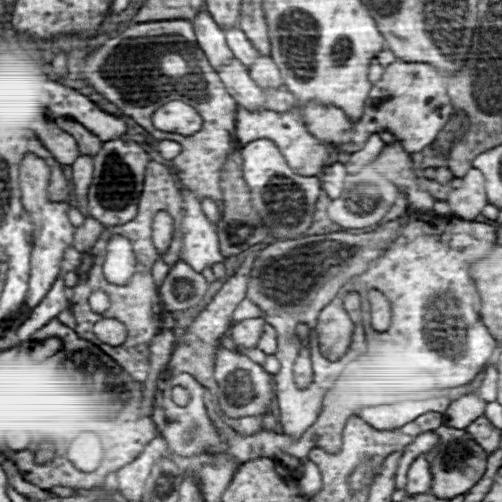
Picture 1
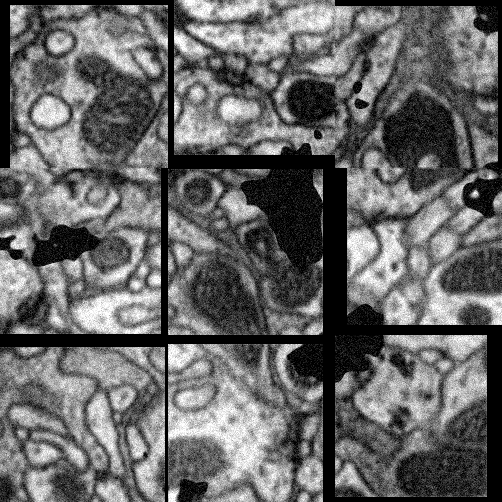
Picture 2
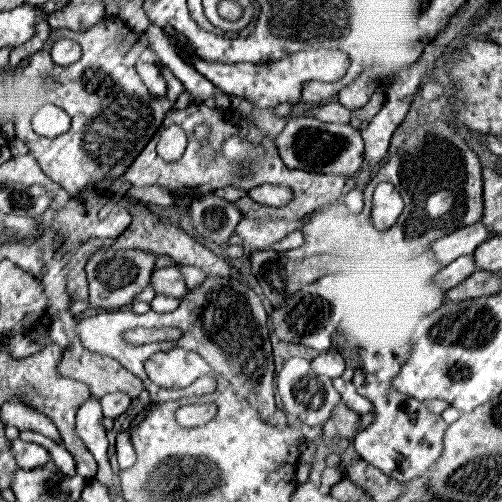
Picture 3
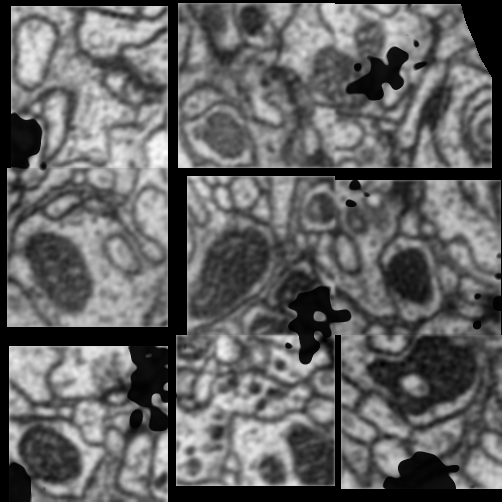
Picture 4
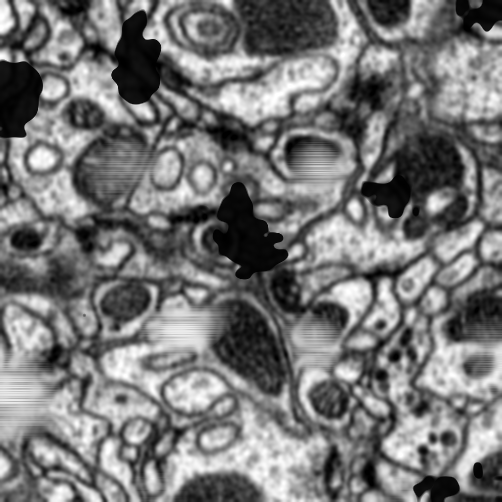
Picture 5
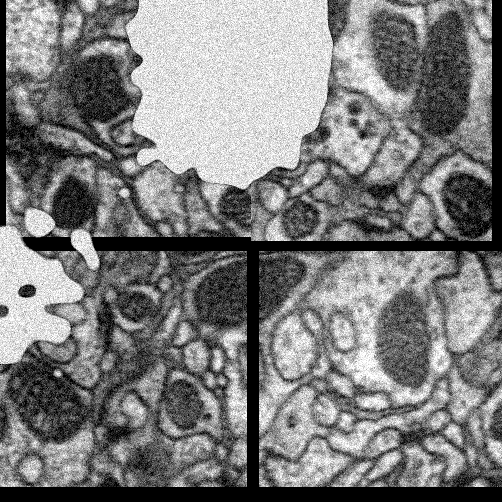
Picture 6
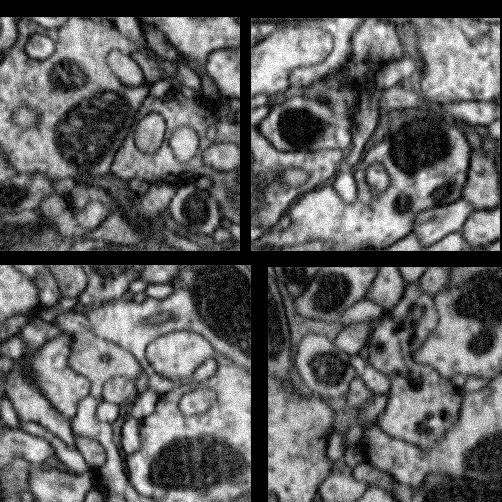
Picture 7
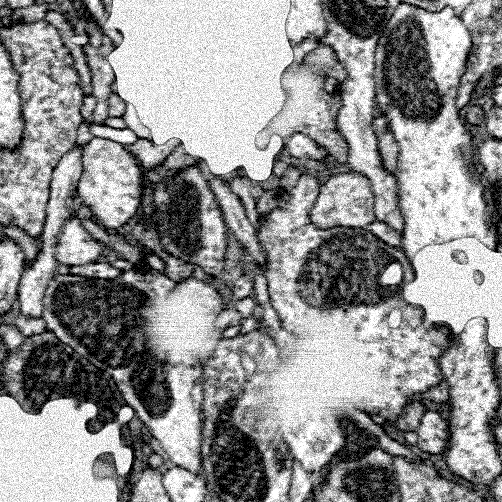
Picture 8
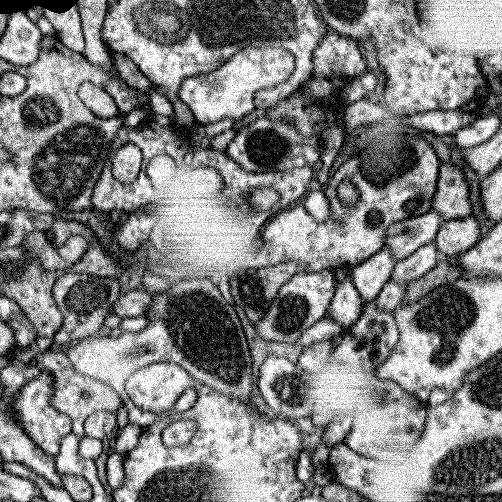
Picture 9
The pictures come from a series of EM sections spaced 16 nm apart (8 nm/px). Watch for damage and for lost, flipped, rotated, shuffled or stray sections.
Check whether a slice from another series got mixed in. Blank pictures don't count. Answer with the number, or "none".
8

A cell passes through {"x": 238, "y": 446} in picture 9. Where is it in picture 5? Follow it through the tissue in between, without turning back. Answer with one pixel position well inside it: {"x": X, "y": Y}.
{"x": 266, "y": 476}

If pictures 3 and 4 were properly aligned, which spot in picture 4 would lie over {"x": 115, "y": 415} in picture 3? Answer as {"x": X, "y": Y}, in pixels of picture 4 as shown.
{"x": 89, "y": 182}

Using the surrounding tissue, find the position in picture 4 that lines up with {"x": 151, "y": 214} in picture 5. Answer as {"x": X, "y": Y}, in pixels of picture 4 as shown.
{"x": 315, "y": 132}

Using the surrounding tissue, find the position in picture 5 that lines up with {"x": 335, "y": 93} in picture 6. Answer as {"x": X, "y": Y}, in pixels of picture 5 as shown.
{"x": 459, "y": 417}

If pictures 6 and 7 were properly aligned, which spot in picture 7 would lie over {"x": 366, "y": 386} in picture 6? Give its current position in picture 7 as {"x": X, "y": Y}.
{"x": 145, "y": 429}

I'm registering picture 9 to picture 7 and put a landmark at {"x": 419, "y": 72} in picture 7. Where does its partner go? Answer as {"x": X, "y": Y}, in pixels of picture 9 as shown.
{"x": 383, "y": 85}

